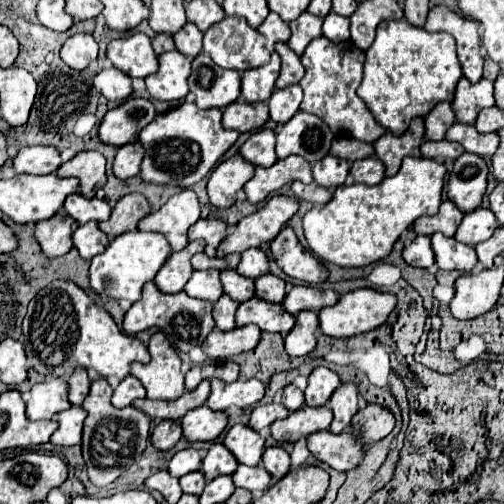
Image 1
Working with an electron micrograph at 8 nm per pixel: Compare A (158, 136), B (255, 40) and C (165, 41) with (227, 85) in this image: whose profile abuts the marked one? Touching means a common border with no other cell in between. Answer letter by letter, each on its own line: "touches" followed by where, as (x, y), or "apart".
A: touches (207, 109)
B: touches (218, 64)
C: apart

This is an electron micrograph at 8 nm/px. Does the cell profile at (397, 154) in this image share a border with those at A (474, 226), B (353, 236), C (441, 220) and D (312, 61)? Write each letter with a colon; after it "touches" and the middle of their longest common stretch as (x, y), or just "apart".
A: apart
B: touches (401, 163)
C: apart
D: touches (380, 136)

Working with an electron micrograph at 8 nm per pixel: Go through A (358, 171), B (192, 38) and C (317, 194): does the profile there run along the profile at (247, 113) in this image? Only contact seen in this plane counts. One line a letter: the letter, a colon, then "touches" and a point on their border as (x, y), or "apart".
A: apart
B: apart
C: apart

